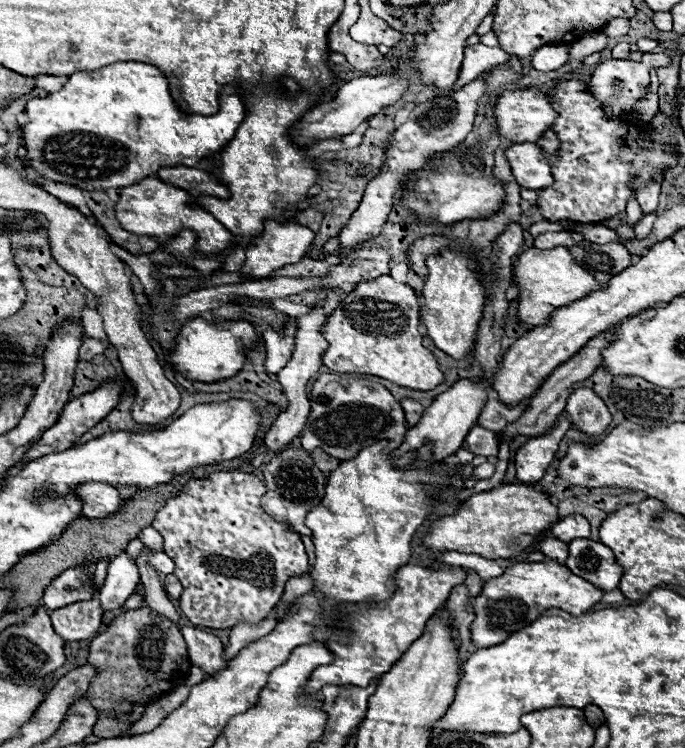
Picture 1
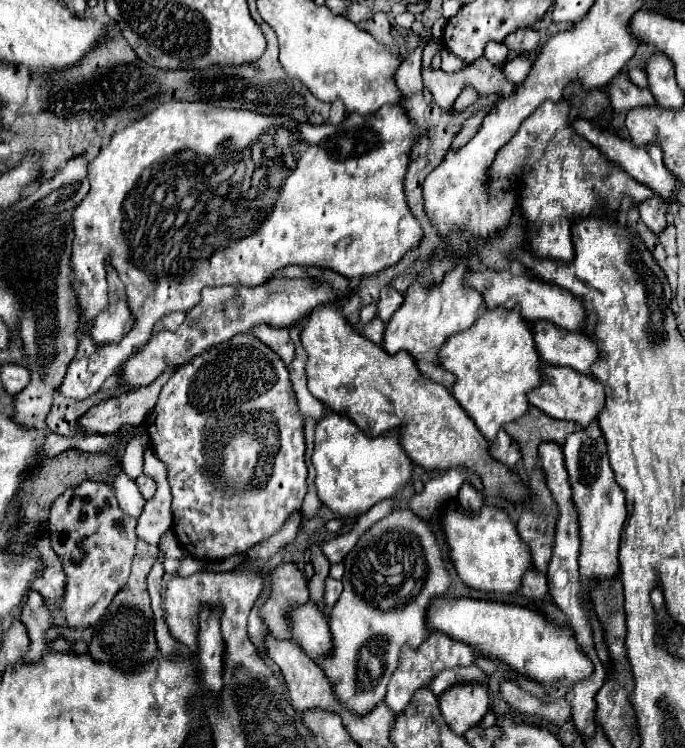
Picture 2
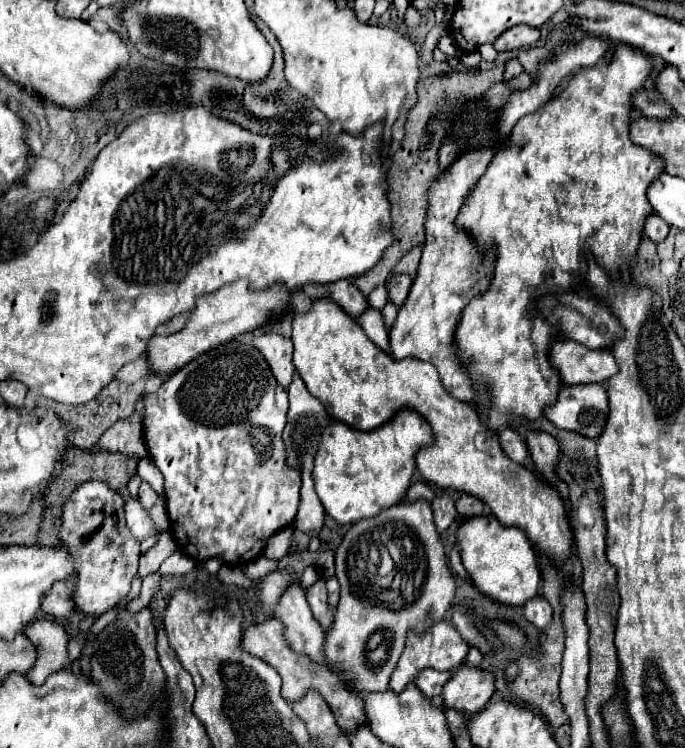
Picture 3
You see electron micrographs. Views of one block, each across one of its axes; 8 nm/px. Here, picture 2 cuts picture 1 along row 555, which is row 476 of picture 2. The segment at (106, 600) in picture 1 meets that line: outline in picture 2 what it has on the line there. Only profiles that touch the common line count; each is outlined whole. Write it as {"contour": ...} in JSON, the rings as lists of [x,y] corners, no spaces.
{"contour":[[[124,472],[118,474],[118,478],[112,482],[112,488],[114,488],[114,494],[118,498],[118,504],[122,508],[124,514],[132,516],[132,518],[138,518],[142,514],[142,508],[146,504],[146,500],[142,498],[138,486],[134,480],[130,480]]]}

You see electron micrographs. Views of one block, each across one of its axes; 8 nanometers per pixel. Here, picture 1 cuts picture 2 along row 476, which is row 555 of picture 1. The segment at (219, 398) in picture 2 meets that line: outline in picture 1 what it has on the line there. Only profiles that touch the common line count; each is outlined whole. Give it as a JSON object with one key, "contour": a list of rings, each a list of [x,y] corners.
{"contour":[[[214,472],[214,474],[208,474],[206,478],[188,480],[188,482],[184,484],[184,488],[180,490],[180,494],[174,496],[174,498],[170,498],[170,500],[158,510],[158,514],[156,514],[154,522],[152,522],[152,526],[154,526],[154,528],[162,534],[162,538],[164,538],[164,552],[176,562],[174,576],[176,576],[176,578],[182,582],[182,586],[184,586],[184,592],[182,592],[182,596],[180,596],[180,608],[182,608],[182,612],[186,614],[186,618],[188,618],[192,624],[222,630],[222,628],[232,628],[232,626],[234,626],[236,622],[240,622],[240,620],[244,620],[244,622],[260,622],[260,620],[266,618],[266,612],[270,612],[270,610],[278,604],[280,596],[284,594],[284,584],[286,584],[286,580],[288,580],[290,576],[300,576],[300,574],[308,572],[308,556],[306,556],[306,552],[304,552],[304,544],[302,544],[298,532],[294,532],[294,528],[290,528],[290,524],[278,522],[278,520],[274,520],[272,516],[268,516],[268,514],[264,512],[264,508],[260,506],[260,500],[262,500],[264,492],[266,492],[264,482],[260,482],[254,474],[248,474],[248,472]]]}

